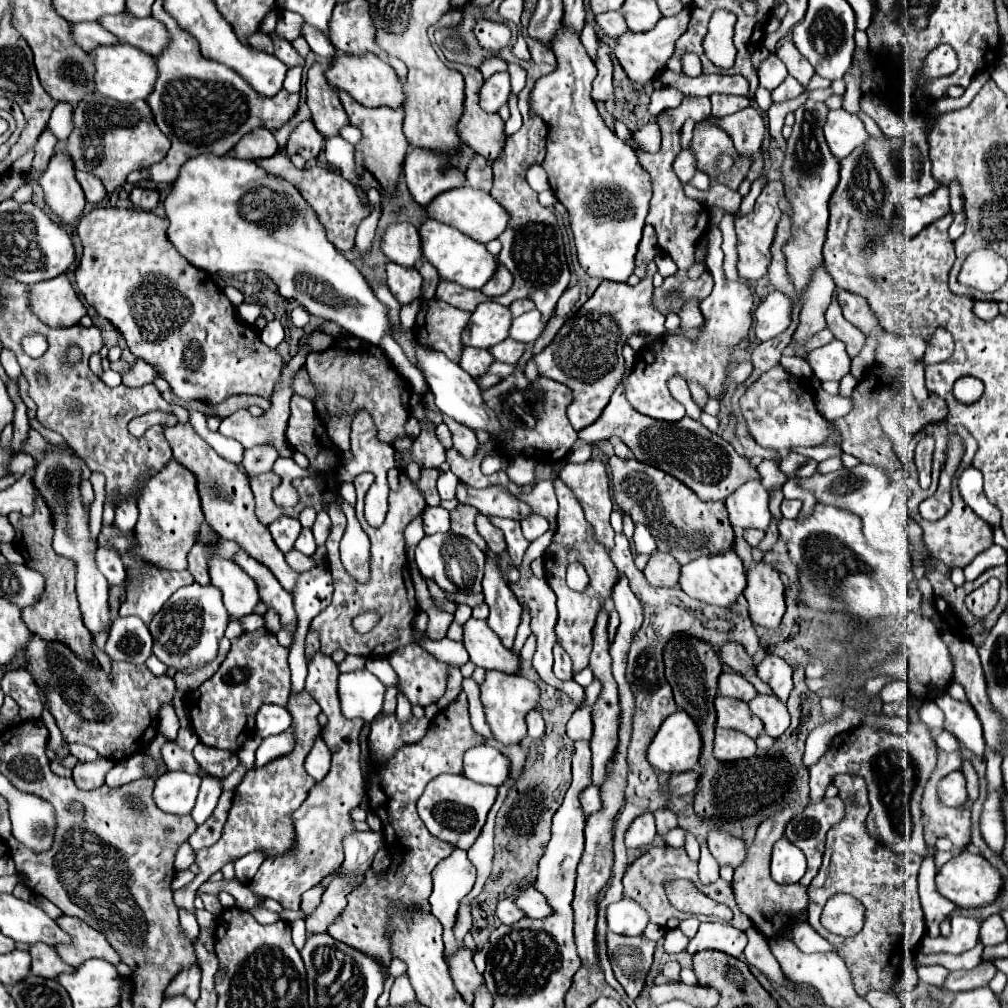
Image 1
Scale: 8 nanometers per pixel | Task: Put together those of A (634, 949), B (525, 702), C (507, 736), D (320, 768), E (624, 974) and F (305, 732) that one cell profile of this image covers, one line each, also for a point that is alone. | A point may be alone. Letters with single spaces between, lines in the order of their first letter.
A E
B C
D
F

